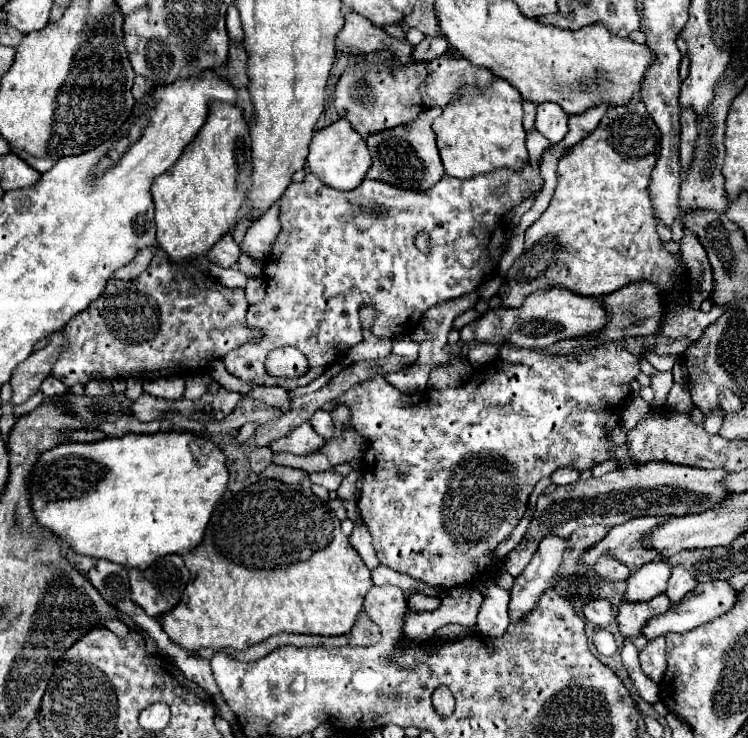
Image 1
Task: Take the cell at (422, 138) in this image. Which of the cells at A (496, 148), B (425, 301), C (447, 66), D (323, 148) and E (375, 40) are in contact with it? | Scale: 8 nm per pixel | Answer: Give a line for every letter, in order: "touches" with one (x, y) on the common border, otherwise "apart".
A: touches (436, 141)
B: touches (402, 187)
C: touches (436, 105)
D: touches (370, 156)
E: apart

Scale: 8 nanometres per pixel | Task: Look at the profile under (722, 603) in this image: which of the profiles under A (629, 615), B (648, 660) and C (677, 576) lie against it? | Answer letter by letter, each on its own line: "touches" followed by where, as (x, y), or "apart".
A: touches (653, 616)
B: touches (656, 637)
C: touches (686, 595)

